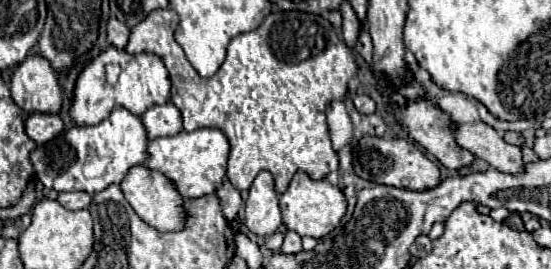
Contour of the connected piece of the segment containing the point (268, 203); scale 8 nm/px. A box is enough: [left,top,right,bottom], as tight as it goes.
[245,172,281,236]

